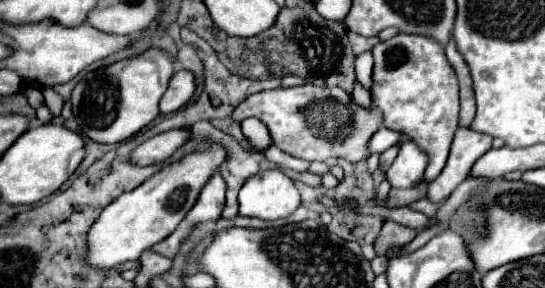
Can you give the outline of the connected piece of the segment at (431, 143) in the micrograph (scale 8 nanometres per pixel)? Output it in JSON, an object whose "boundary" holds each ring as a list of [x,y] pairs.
{"boundary":[[[396,34],[372,48],[372,102],[384,114],[384,126],[418,142],[430,156],[424,180],[432,182],[448,160],[450,142],[458,128],[458,80],[444,56],[444,48],[432,38]]]}

